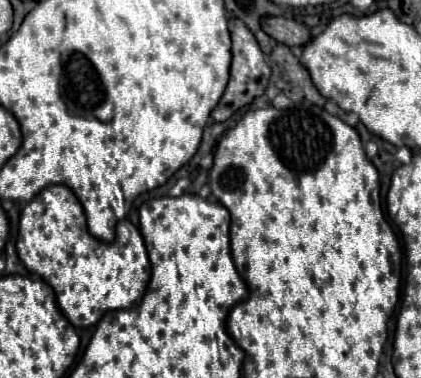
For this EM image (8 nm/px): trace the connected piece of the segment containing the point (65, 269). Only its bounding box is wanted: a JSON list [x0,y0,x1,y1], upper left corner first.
[17,184,151,328]

